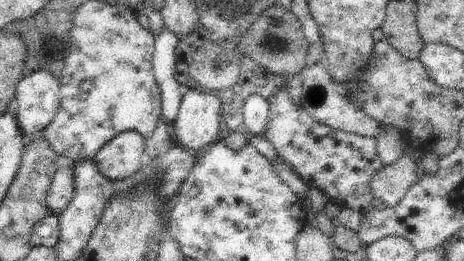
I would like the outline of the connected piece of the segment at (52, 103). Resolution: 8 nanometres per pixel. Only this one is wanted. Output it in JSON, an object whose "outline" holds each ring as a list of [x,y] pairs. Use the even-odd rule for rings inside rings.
{"outline":[[[37,70],[17,84],[17,123],[27,140],[43,131],[58,114],[61,96],[59,77],[47,70]]]}

